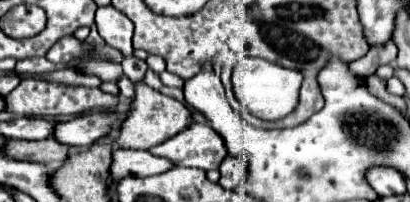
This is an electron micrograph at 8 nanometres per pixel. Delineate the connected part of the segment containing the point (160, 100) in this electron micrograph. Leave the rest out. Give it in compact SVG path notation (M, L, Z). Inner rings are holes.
M135 82L135 86L139 86L139 96L133 98L131 102L131 110L127 112L125 122L119 128L119 138L117 138L117 146L119 148L139 148L139 150L149 150L151 146L157 146L161 142L165 142L167 138L175 136L177 132L181 132L189 122L189 110L177 102L175 98L169 98L165 94L159 94L157 90L149 88L145 82Z

